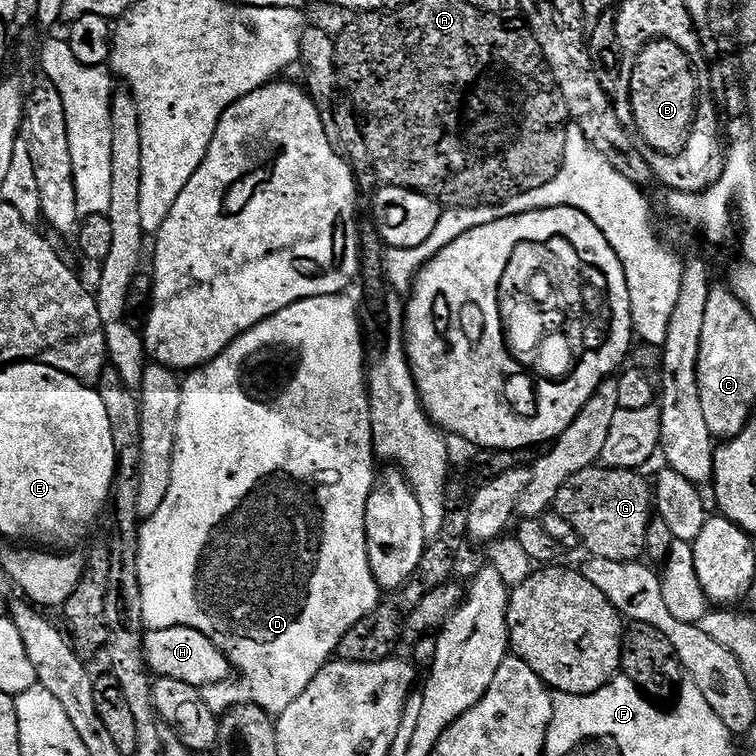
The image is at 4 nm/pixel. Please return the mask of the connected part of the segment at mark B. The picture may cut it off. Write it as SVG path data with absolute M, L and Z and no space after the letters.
M656 39L643 47L636 57L628 104L641 136L657 153L676 154L685 147L697 116L699 96L692 62L678 44Z

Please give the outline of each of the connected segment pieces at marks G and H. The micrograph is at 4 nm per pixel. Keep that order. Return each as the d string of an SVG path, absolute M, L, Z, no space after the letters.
M593 466L574 474L555 500L559 513L573 524L593 557L639 561L645 555L647 527L654 515L654 488L639 471Z
M186 626L145 631L143 651L148 668L157 677L169 676L201 690L207 689L207 684L223 685L230 673L230 661L222 649L205 632Z

